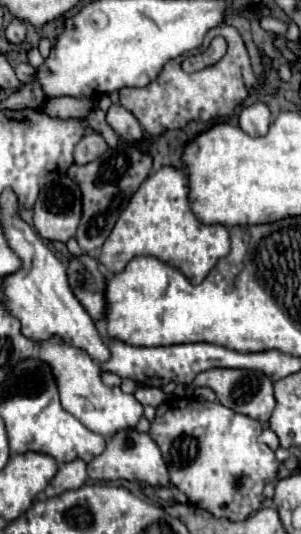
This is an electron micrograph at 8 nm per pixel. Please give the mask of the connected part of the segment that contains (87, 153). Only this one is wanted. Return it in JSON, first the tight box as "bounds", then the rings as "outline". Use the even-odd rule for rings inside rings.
{"bounds":[75,132,107,164],"outline":[[[97,132],[85,134],[75,146],[75,164],[89,164],[107,150],[105,140]]]}

